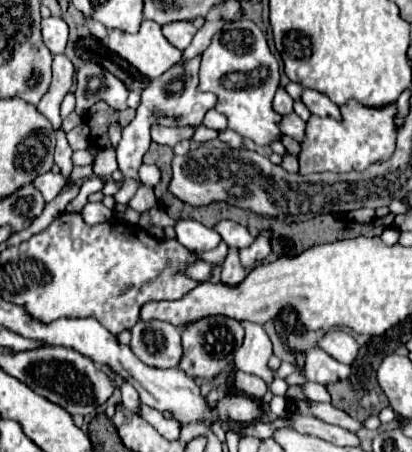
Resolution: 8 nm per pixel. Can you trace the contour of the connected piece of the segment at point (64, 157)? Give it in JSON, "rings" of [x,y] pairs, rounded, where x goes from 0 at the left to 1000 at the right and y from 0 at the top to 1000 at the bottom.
{"rings":[[[143,281],[138,285],[138,325],[133,325],[133,365],[143,365],[143,374],[148,374],[153,387],[167,387],[172,374],[177,374],[172,343],[177,343],[177,330],[167,325],[167,316],[158,308],[153,281]]]}

